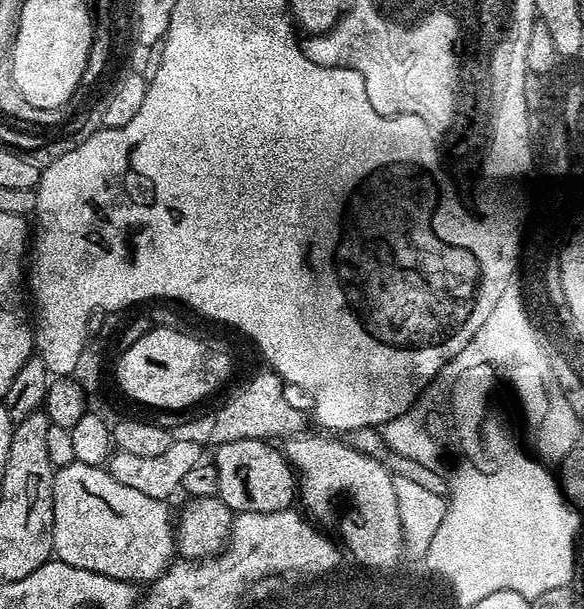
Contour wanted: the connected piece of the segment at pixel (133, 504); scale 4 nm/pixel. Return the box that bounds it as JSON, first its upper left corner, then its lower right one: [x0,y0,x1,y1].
[52,462,176,582]

